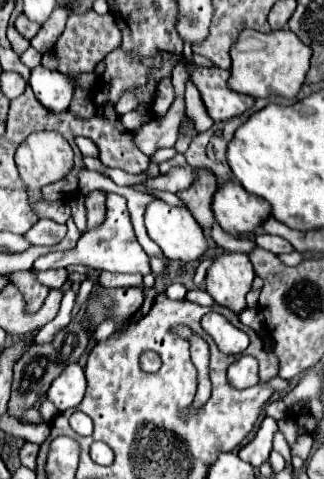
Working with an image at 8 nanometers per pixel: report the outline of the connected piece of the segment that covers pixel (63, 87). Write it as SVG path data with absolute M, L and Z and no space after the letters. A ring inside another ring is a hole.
M36 66L30 76L30 86L32 86L38 102L46 110L60 114L70 104L72 90L74 90L72 80L88 90L94 84L96 74L62 74L62 72L48 70L44 66Z

